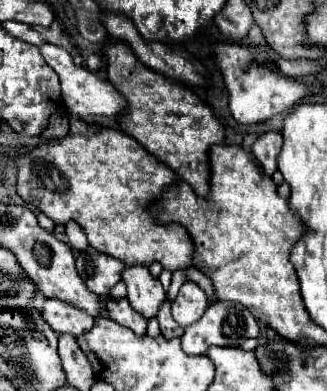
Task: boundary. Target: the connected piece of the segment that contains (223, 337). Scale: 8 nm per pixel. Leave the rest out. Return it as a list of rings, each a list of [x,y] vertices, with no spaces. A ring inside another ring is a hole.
[[[212,302],[206,308],[206,312],[202,314],[202,318],[184,330],[182,350],[186,354],[204,354],[206,348],[212,344],[216,344],[216,346],[240,346],[248,338],[258,338],[258,334],[260,334],[260,326],[248,308],[244,308],[238,302]]]

